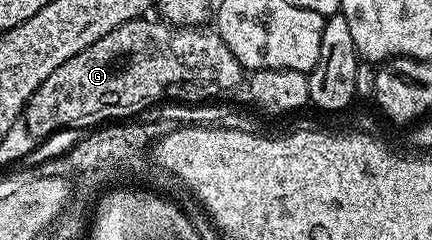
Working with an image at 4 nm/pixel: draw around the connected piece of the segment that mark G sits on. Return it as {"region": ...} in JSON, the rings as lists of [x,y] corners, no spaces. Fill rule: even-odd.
{"region":[[[141,16],[132,22],[114,28],[102,40],[90,44],[78,56],[66,60],[32,93],[28,103],[24,105],[22,125],[32,134],[33,139],[40,140],[55,130],[80,130],[83,126],[96,128],[113,120],[128,120],[139,110],[144,110],[151,104],[152,98],[160,98],[171,86],[180,86],[183,82],[193,82],[200,90],[209,90],[212,94],[224,94],[236,85],[243,83],[246,71],[240,61],[226,48],[219,34],[212,28],[199,26],[173,26],[163,20],[147,22],[147,17]]]}

